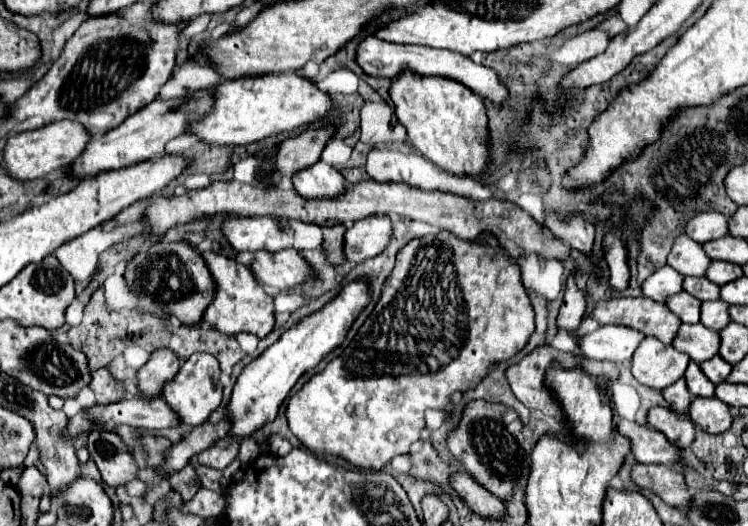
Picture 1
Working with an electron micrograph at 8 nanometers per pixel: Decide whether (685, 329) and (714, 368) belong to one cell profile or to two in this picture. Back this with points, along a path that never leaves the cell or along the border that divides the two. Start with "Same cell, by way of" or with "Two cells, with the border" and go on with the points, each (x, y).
Two cells, with the border (700, 365), (702, 362), (710, 360), (710, 358), (713, 358), (717, 355)

